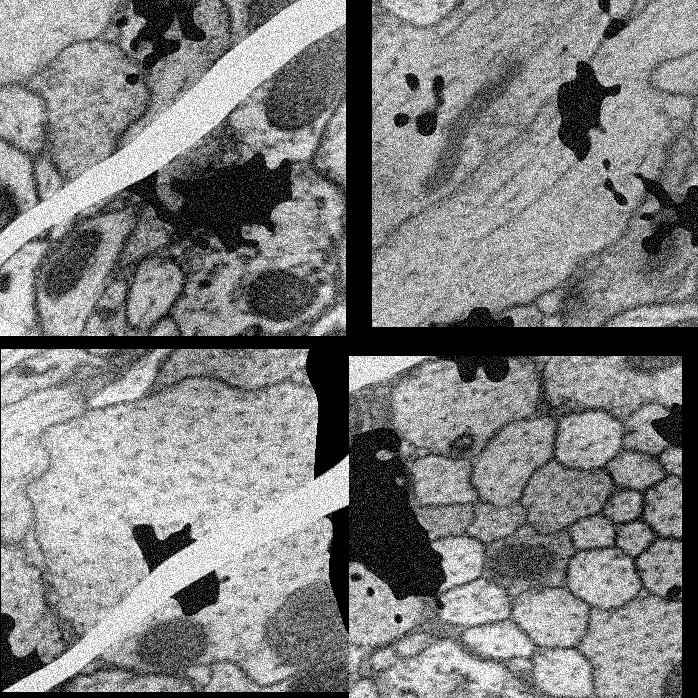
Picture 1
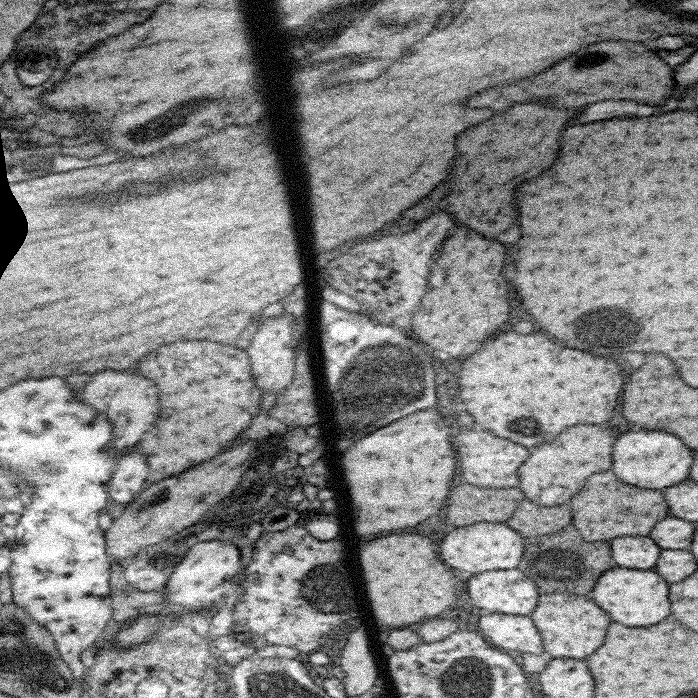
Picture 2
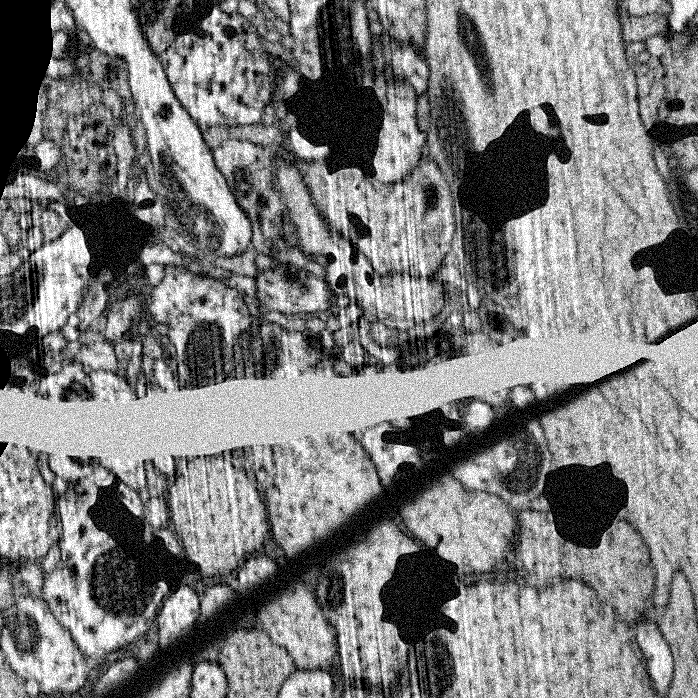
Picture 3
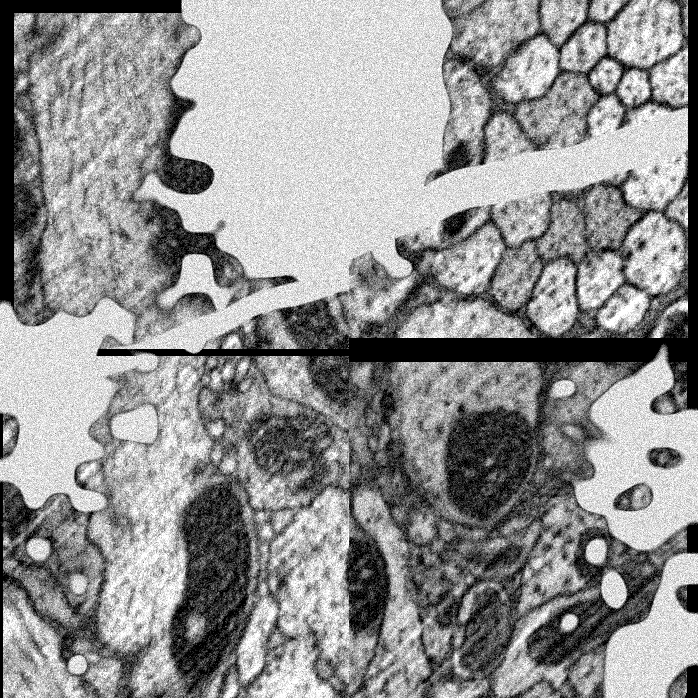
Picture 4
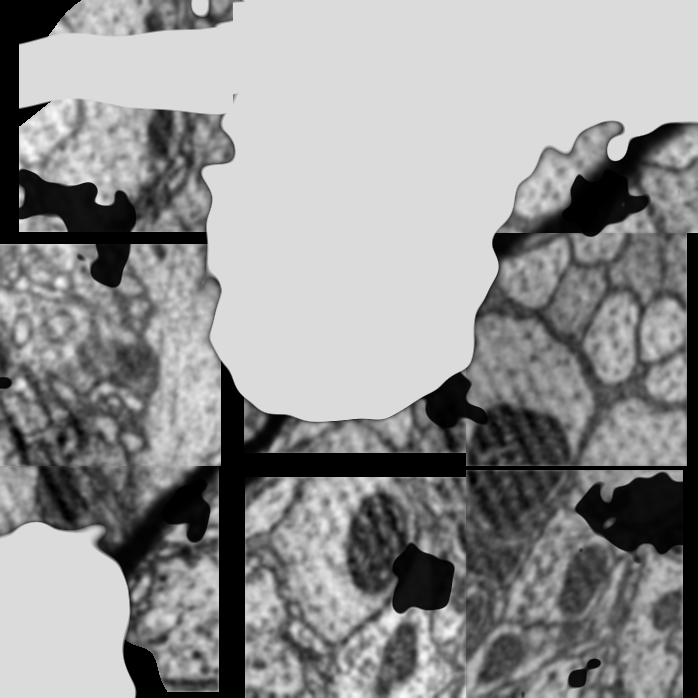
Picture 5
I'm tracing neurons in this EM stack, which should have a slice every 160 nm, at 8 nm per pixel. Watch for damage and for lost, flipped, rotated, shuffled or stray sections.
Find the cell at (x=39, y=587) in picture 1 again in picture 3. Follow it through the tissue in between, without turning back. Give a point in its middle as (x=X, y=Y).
(x=467, y=531)

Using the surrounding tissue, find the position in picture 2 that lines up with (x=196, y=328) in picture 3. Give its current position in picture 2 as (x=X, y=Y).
(x=319, y=598)

